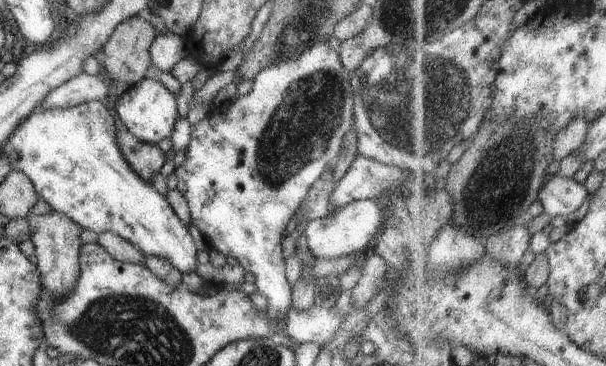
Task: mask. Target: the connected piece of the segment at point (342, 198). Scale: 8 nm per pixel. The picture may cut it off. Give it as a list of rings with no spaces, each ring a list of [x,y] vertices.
[[[357,154],[329,194],[329,212],[357,200],[385,200],[394,177],[387,166]]]

